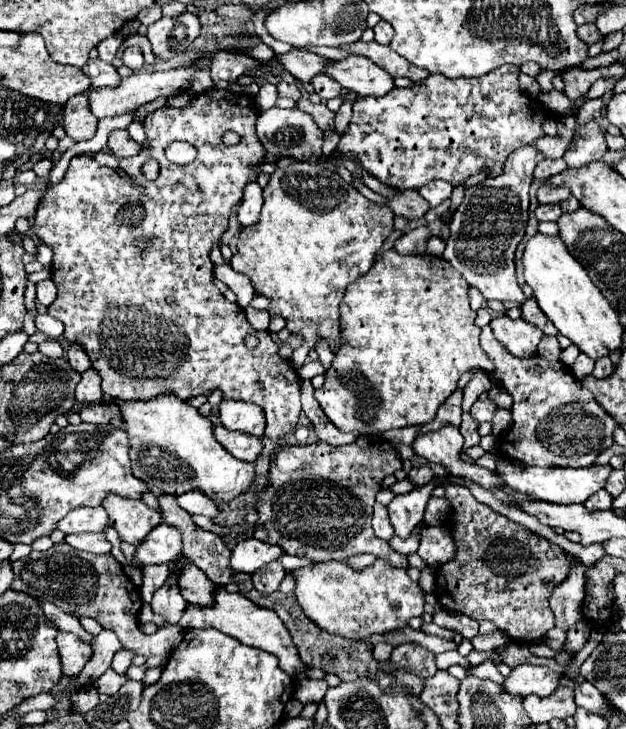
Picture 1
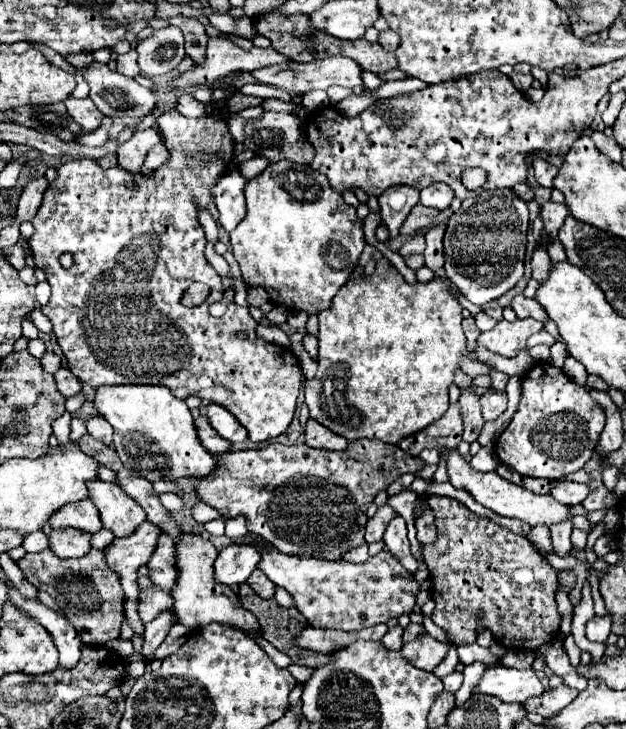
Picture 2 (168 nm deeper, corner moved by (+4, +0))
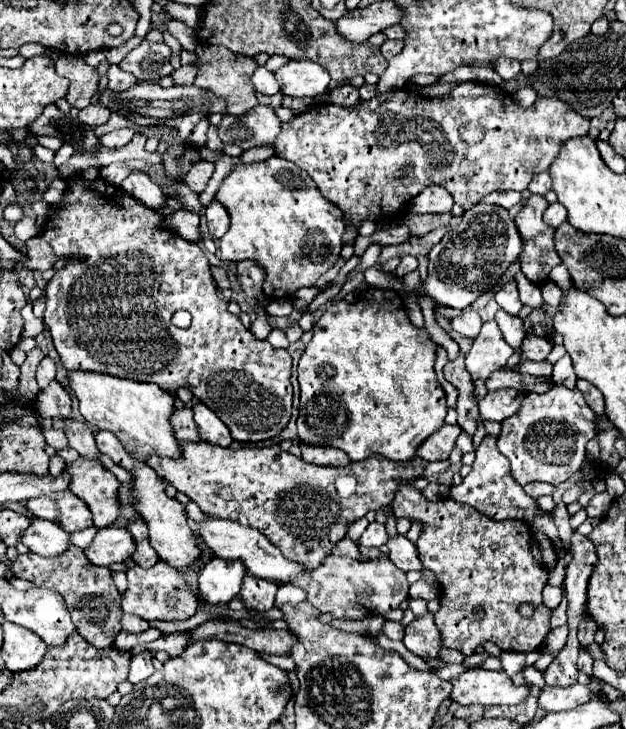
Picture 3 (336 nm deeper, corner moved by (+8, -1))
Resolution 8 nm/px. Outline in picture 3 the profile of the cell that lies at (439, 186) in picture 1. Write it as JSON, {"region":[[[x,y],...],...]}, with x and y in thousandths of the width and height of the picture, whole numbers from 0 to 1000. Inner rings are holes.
{"region":[[[682,257],[653,278],[657,292],[714,292],[724,284],[724,270],[708,257]]]}

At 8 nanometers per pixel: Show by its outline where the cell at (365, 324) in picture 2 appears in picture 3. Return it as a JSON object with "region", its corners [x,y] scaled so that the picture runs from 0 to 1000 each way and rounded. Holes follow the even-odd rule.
{"region":[[[589,395],[567,416],[545,413],[529,418],[503,443],[500,465],[478,495],[481,556],[474,572],[474,605],[487,610],[538,613],[558,624],[561,632],[580,632],[589,624],[612,624],[625,632],[653,632],[666,613],[692,597],[714,569],[711,536],[695,517],[695,479],[679,451],[653,443],[644,413],[612,406],[607,396]]]}

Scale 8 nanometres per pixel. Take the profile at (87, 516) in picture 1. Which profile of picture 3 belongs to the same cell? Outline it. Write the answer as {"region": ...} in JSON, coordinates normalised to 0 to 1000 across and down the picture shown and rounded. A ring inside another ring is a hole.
{"region":[[[110,671],[101,679],[72,679],[62,684],[46,684],[40,695],[62,712],[94,717],[107,731],[129,728],[149,720],[142,695]]]}

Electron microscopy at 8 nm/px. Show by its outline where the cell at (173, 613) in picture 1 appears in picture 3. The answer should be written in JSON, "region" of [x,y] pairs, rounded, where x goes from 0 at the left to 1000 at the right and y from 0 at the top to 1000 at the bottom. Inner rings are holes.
{"region":[[[232,893],[232,896],[225,896],[225,898],[216,898],[216,901],[209,904],[209,918],[206,918],[203,934],[216,940],[216,937],[225,937],[225,934],[232,934],[235,929],[241,929],[244,920],[248,920],[241,904],[244,904],[244,896],[238,896],[238,893]]]}

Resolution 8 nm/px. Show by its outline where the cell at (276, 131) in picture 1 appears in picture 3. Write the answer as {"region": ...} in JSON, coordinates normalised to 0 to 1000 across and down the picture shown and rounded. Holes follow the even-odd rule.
{"region":[[[414,144],[407,152],[382,160],[359,155],[347,177],[356,196],[382,199],[395,207],[414,199],[436,199],[449,180],[449,166],[433,147]]]}

